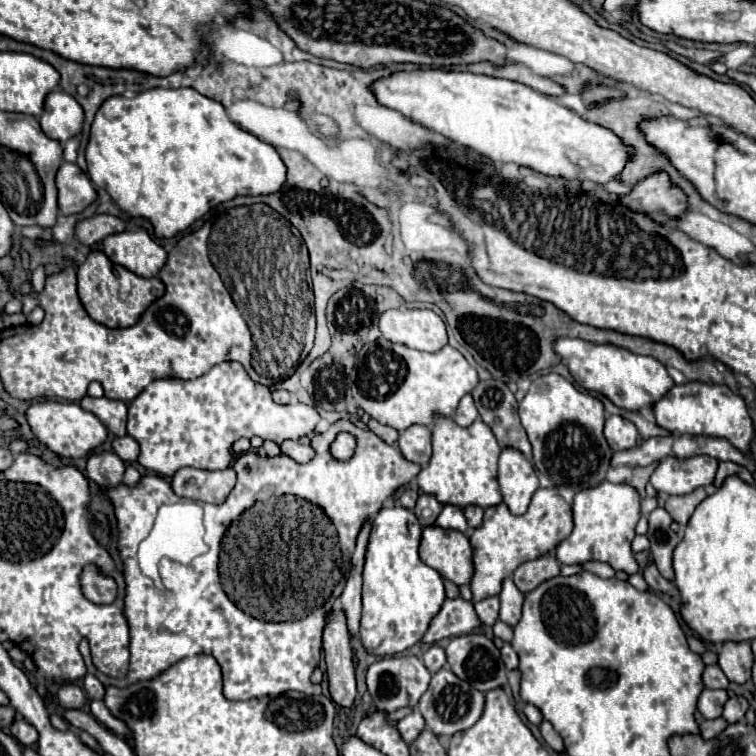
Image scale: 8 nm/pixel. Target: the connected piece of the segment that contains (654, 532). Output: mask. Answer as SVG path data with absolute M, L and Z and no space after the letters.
M657 507L655 511L649 513L649 531L647 531L647 539L651 541L651 553L653 553L653 561L659 569L659 573L673 581L673 567L671 567L671 559L673 559L673 551L677 547L677 543L681 541L681 537L671 529L673 517Z

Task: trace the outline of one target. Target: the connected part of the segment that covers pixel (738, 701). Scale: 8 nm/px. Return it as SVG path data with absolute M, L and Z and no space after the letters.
M731 695L729 701L725 703L725 709L723 709L723 719L727 723L739 723L745 719L745 713L749 711L749 703L745 697L737 697L737 695Z

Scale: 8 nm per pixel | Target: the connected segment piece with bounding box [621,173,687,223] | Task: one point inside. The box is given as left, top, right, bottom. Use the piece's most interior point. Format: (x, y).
(655, 196)

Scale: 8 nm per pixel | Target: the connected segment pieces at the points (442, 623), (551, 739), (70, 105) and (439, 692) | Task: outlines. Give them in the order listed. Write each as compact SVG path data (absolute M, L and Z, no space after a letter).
M447 599L445 605L441 607L441 613L431 621L423 641L425 643L435 643L445 637L455 637L455 635L465 635L471 633L473 629L481 627L481 619L475 613L475 607L469 601L463 599Z
M541 721L541 735L543 735L543 739L545 739L545 743L549 745L549 747L553 747L555 751L563 751L563 741L561 741L561 737L559 737L559 733L553 729L553 725L549 723L549 721Z
M53 91L45 99L45 111L39 117L41 129L47 137L65 143L83 129L85 113L81 105L65 91Z
M441 669L433 675L429 689L419 701L419 711L427 723L427 727L435 735L453 737L457 731L465 731L471 725L479 721L485 707L485 695L477 689L473 689L467 681L461 681L457 675L453 675L449 669Z

